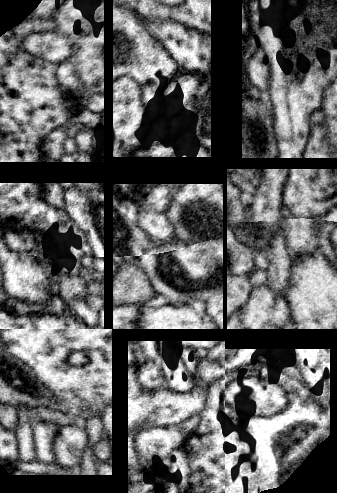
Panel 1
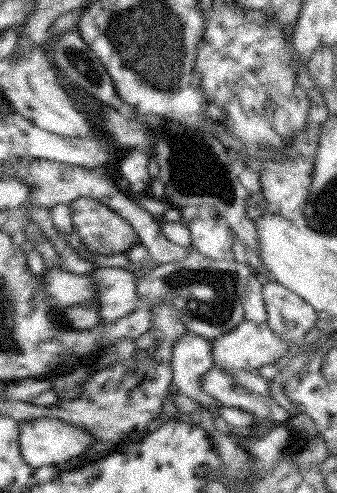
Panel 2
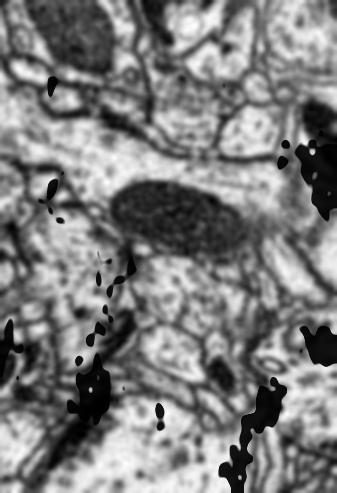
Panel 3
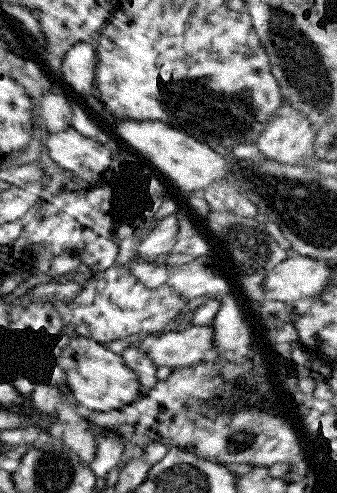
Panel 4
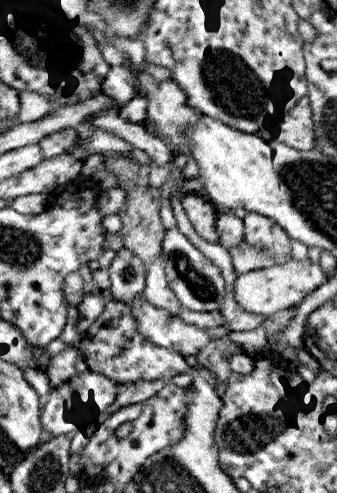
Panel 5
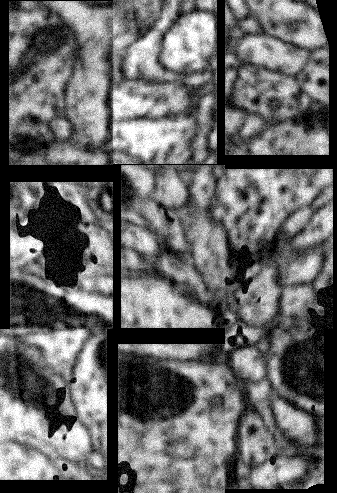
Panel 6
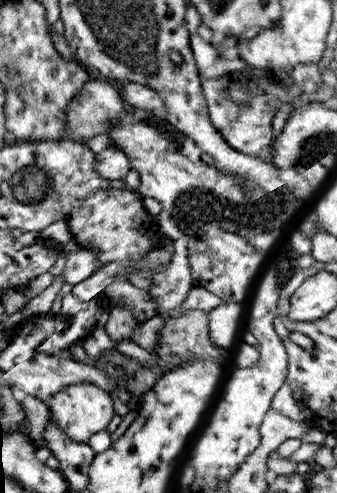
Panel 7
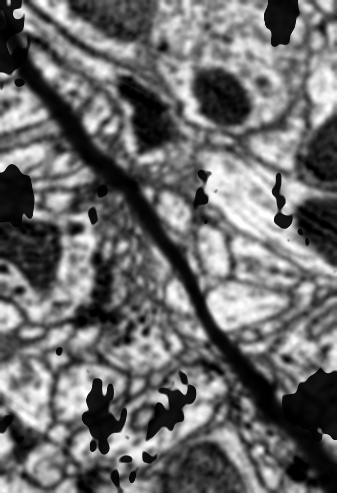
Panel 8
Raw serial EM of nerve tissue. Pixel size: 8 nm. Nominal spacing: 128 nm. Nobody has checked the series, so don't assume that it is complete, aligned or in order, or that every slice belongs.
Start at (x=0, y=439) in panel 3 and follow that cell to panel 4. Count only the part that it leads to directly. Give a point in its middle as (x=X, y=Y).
(x=98, y=378)

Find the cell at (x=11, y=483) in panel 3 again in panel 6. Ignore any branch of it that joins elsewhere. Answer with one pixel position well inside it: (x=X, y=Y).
(x=280, y=13)

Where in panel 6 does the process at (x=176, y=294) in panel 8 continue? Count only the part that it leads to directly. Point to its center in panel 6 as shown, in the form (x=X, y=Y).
(x=169, y=190)

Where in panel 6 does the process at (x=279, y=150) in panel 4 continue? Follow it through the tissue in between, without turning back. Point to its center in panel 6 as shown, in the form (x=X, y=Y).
(x=60, y=346)

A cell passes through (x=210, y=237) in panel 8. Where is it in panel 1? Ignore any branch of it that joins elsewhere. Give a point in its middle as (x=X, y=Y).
(x=231, y=293)

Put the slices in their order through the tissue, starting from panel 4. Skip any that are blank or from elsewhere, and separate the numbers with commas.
4, 6, 5, 8, 2, 1, 7, 3

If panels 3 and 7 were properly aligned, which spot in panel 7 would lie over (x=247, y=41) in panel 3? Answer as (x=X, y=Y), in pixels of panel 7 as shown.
(x=314, y=51)

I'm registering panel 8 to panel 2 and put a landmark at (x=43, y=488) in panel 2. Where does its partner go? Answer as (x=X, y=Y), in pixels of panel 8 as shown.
(x=71, y=444)

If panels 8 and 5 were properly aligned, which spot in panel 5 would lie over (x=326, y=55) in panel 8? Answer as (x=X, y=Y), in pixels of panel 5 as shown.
(x=319, y=58)

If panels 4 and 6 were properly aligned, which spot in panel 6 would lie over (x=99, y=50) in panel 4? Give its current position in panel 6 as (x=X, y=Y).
(x=234, y=401)

